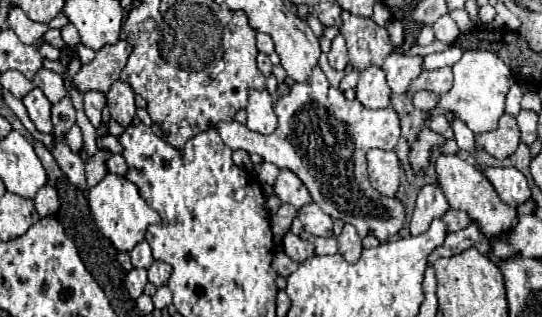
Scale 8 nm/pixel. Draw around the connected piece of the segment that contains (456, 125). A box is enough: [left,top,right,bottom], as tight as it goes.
[452,118,476,154]

